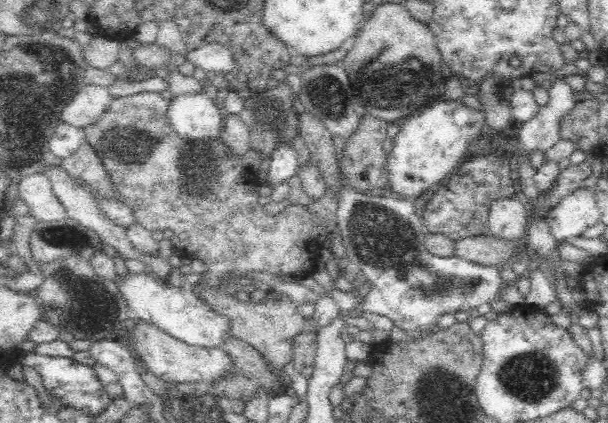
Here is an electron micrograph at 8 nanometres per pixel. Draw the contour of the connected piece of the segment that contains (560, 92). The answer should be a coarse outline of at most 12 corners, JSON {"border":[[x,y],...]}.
{"border":[[564,78],[552,81],[548,103],[520,129],[514,162],[560,139],[560,120],[575,106]]}

